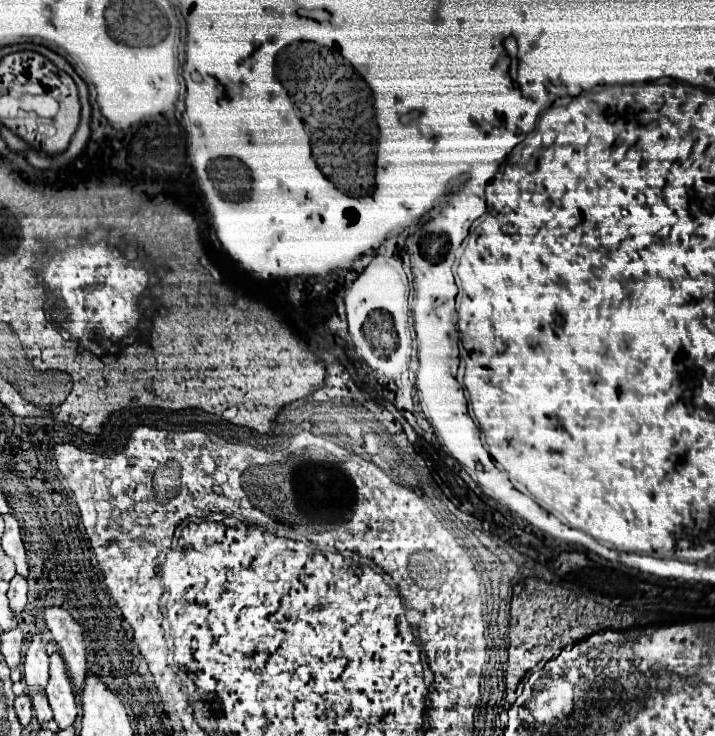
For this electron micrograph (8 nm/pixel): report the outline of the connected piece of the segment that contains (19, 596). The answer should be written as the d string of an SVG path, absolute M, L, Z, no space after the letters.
M15 576L11 580L11 586L9 586L9 606L13 610L13 616L19 620L21 618L21 612L25 610L25 604L27 604L27 580L23 576Z

